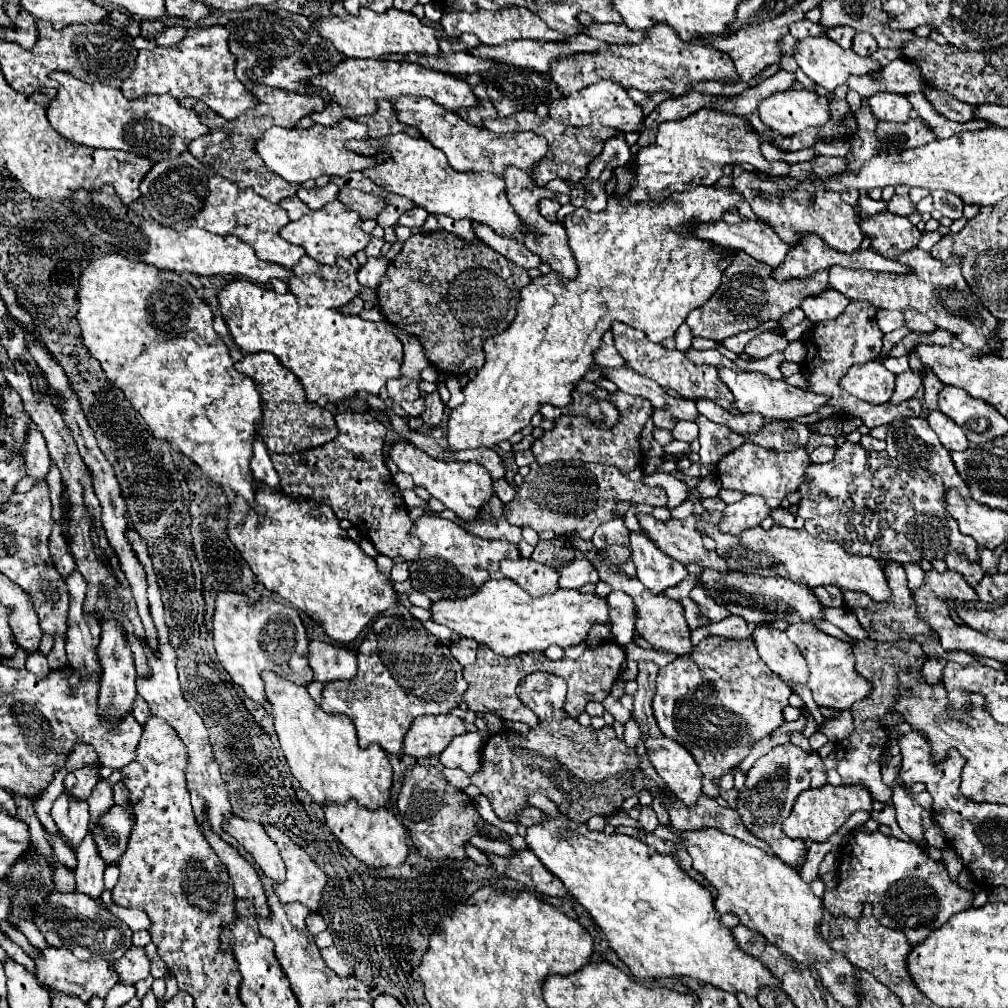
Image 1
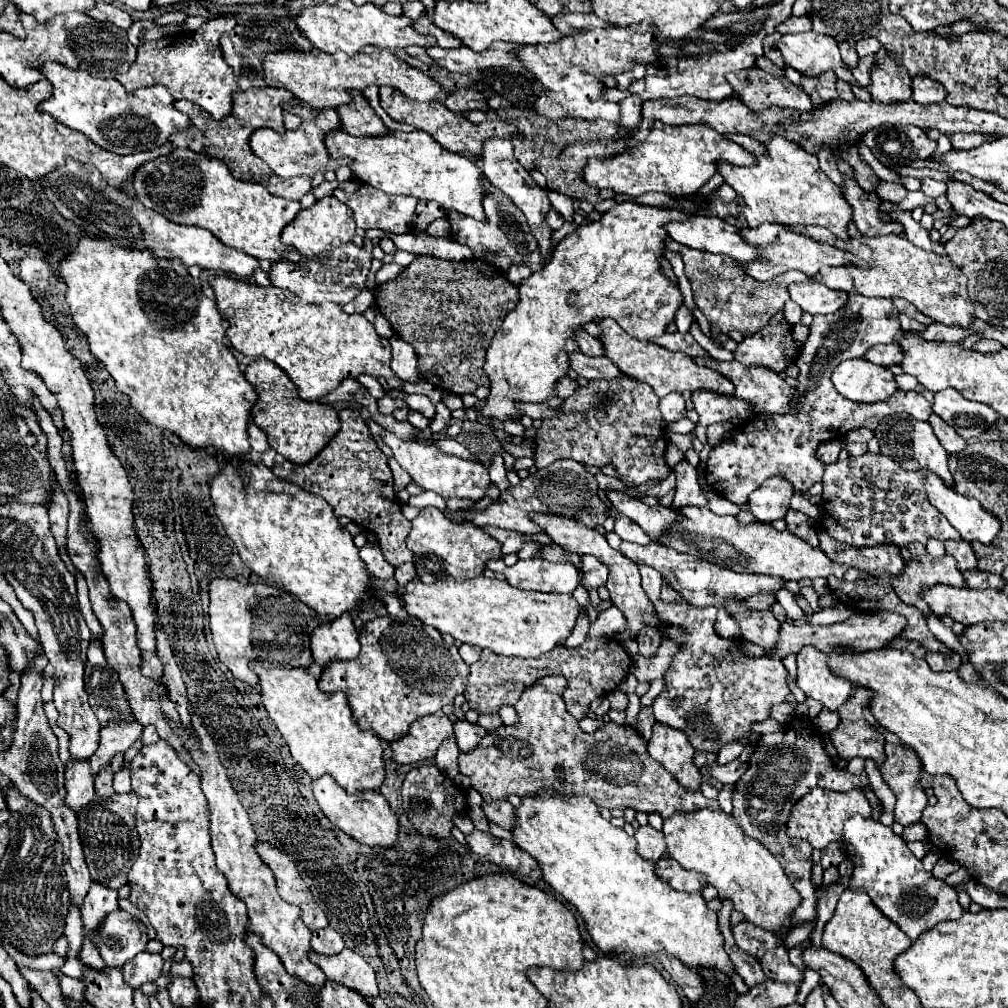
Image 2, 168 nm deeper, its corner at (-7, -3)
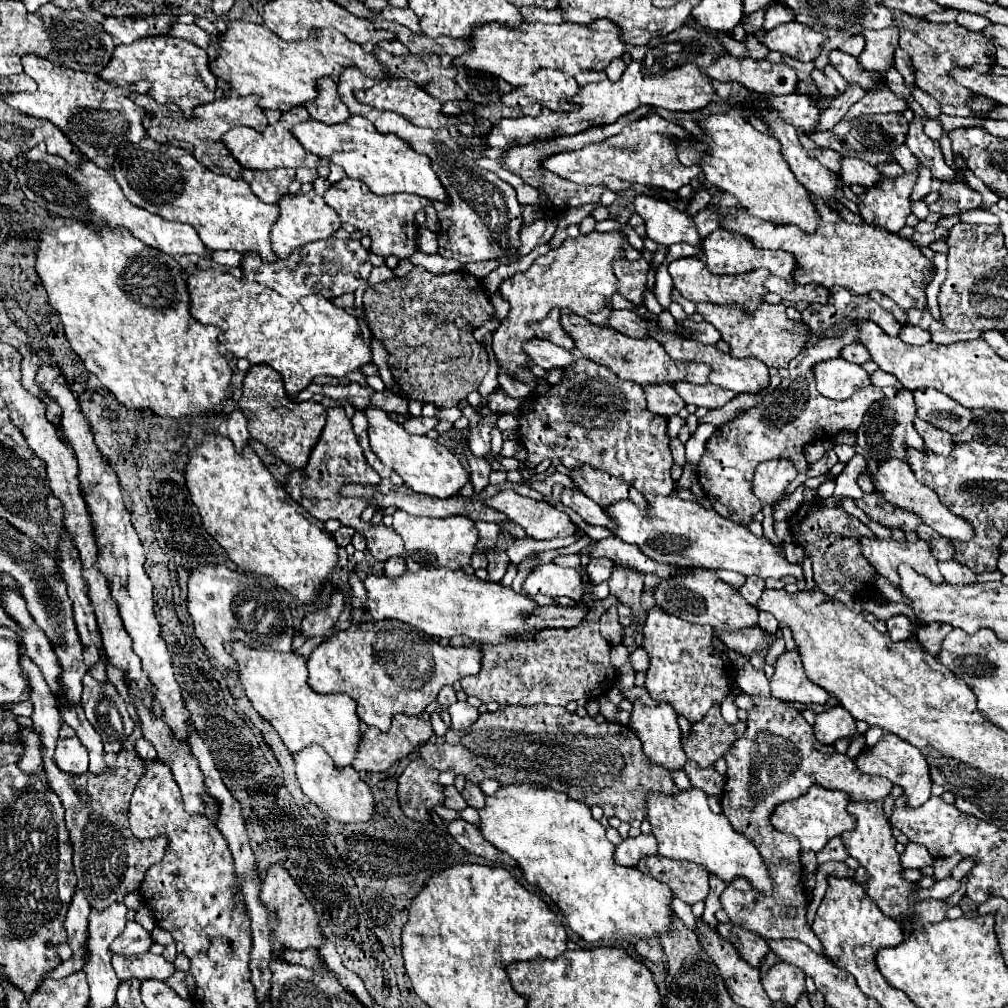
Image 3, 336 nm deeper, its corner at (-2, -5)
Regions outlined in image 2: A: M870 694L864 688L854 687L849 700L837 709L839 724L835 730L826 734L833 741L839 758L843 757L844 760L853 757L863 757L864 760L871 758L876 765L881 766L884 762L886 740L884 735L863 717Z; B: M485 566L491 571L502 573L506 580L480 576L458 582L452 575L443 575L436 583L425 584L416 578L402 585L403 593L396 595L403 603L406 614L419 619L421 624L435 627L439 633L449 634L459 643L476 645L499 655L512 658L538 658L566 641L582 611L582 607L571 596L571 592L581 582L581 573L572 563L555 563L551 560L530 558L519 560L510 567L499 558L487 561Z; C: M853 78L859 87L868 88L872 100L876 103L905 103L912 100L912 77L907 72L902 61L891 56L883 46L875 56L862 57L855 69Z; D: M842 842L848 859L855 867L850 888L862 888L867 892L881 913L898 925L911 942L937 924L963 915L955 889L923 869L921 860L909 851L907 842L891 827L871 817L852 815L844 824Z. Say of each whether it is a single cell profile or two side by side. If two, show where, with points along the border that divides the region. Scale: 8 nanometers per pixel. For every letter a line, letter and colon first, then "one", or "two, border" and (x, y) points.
A: one
B: two, border (506, 579), (512, 586), (517, 588), (570, 594)
C: two, border (875, 56), (869, 69), (868, 88)
D: one

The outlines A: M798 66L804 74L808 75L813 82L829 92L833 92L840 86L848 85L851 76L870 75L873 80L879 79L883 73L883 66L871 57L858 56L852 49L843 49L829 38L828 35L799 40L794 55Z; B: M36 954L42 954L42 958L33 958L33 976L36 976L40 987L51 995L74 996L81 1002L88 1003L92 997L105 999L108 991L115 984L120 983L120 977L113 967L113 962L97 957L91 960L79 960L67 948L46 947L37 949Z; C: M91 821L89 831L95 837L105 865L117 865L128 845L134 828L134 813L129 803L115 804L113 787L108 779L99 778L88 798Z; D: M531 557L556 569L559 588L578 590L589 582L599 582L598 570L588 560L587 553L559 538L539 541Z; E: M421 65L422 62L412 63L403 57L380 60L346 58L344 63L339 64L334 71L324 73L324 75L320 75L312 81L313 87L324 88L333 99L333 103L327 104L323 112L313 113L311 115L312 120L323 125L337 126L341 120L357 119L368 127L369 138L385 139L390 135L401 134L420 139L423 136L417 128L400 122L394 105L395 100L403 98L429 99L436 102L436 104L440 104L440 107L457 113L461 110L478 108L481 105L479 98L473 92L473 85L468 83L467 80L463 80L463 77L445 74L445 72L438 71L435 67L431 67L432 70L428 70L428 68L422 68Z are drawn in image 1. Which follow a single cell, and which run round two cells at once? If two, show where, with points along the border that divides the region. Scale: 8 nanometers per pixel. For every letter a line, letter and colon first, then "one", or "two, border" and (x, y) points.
A: one
B: one
C: two, border (114, 802), (100, 822), (90, 822)
D: one
E: two, border (393, 102), (381, 100), (378, 103), (378, 110), (373, 115), (363, 115), (359, 119)

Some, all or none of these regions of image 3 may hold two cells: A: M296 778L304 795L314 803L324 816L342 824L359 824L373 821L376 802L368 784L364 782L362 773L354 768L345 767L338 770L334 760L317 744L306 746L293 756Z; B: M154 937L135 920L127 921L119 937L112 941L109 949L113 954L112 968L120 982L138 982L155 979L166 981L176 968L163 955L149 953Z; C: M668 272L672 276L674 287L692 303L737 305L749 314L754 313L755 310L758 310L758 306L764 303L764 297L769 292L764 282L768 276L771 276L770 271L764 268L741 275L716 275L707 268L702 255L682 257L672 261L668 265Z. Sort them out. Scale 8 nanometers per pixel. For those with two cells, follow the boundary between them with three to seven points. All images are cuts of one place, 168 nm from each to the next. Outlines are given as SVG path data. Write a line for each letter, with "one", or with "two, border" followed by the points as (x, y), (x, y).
A: one
B: two, border (148, 952), (132, 956), (113, 954)
C: one

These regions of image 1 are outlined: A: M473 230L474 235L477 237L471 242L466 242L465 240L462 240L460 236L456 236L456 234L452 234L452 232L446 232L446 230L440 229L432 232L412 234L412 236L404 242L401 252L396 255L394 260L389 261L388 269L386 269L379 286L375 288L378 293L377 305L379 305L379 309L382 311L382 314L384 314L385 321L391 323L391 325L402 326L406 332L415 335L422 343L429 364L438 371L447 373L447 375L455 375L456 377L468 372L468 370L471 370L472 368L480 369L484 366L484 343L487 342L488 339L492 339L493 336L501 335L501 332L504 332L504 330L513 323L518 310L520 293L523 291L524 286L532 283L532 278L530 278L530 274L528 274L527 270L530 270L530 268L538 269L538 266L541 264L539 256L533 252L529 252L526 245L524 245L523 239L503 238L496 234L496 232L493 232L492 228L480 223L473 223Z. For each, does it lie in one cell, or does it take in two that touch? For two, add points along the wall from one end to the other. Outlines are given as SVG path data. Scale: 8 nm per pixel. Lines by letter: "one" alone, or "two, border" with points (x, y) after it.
A: two, border (476, 237), (501, 255), (526, 271)

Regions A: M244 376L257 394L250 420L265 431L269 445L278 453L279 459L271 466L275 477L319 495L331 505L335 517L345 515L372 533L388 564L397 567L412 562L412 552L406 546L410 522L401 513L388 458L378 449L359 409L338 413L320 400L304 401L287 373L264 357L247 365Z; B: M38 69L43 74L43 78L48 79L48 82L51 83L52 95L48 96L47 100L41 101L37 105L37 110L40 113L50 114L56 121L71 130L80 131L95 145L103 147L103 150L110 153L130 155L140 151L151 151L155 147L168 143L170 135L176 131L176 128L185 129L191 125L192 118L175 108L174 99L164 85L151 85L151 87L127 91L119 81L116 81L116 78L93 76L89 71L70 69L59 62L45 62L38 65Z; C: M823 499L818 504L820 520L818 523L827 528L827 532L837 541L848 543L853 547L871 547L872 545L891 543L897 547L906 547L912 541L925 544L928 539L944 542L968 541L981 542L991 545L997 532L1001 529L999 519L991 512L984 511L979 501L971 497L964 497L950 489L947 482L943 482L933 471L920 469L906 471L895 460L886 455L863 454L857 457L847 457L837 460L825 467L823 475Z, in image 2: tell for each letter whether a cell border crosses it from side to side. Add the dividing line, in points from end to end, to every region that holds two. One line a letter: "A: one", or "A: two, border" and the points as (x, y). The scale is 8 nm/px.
A: two, border (338, 413), (339, 427), (336, 433), (310, 461), (296, 464), (290, 460), (279, 458)
B: one
C: two, border (920, 469), (927, 501), (943, 515), (962, 539)

